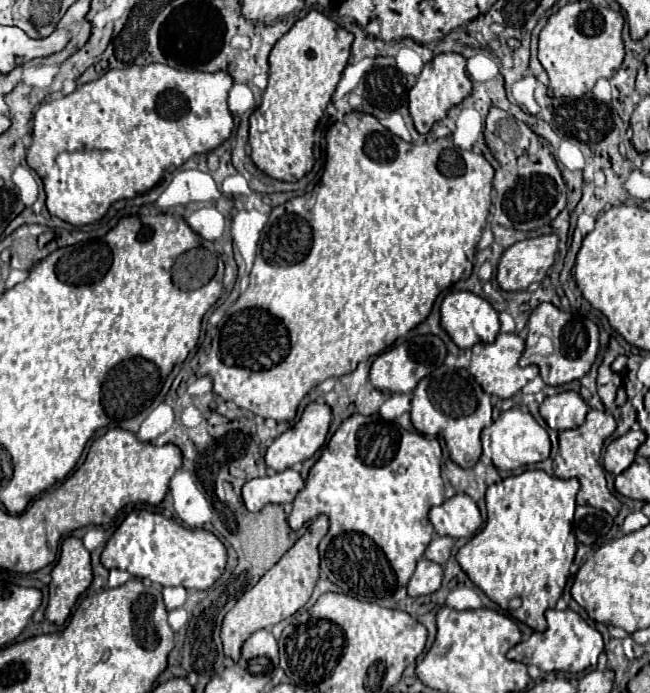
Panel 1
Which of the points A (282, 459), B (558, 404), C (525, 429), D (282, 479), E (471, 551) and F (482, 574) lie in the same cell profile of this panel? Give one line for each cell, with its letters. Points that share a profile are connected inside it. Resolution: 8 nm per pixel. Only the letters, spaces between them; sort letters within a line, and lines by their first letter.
A
B
C
D
E F

